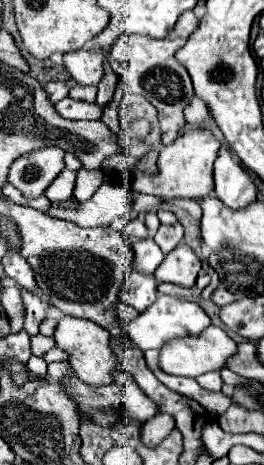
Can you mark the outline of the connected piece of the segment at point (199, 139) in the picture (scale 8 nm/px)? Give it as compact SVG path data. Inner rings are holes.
M190 130L182 136L178 136L170 146L164 146L160 150L160 158L156 162L158 172L136 172L132 180L132 190L142 194L152 194L162 198L164 204L170 204L178 198L188 200L202 200L202 196L210 196L214 190L214 178L212 178L212 164L218 156L220 142L208 132L208 130Z

